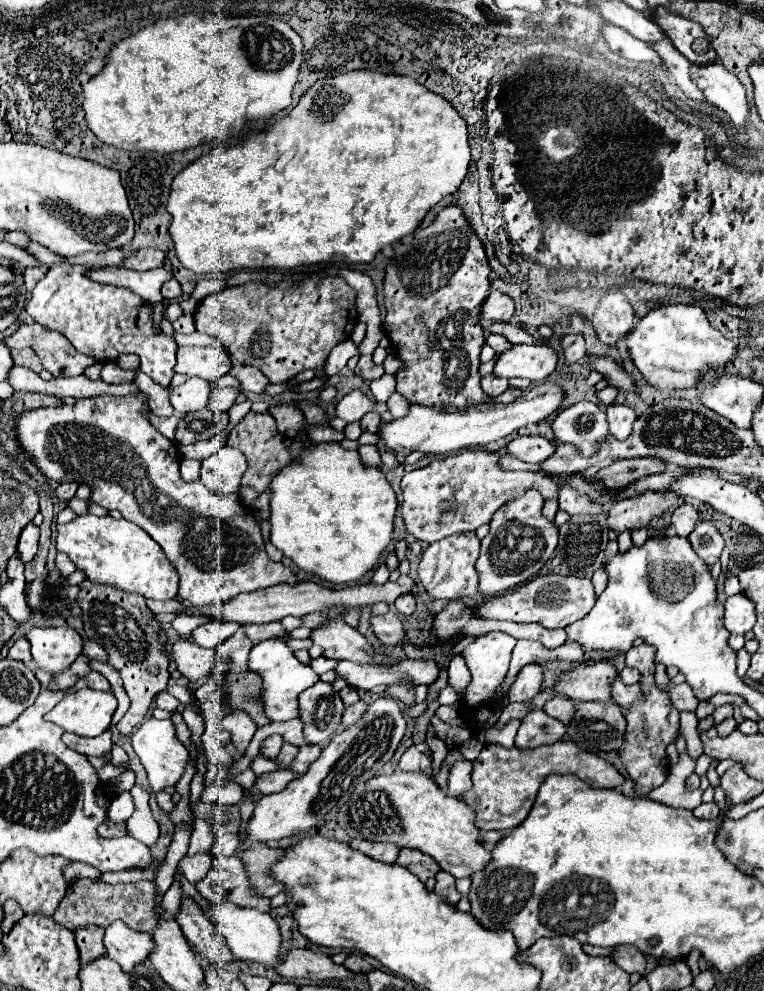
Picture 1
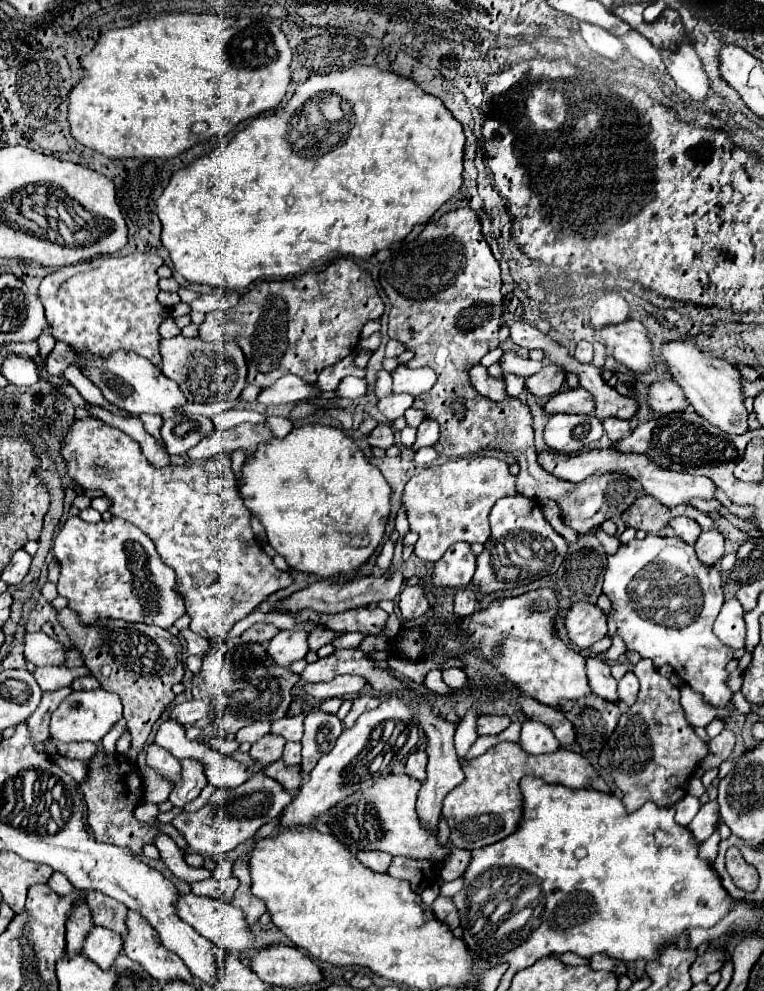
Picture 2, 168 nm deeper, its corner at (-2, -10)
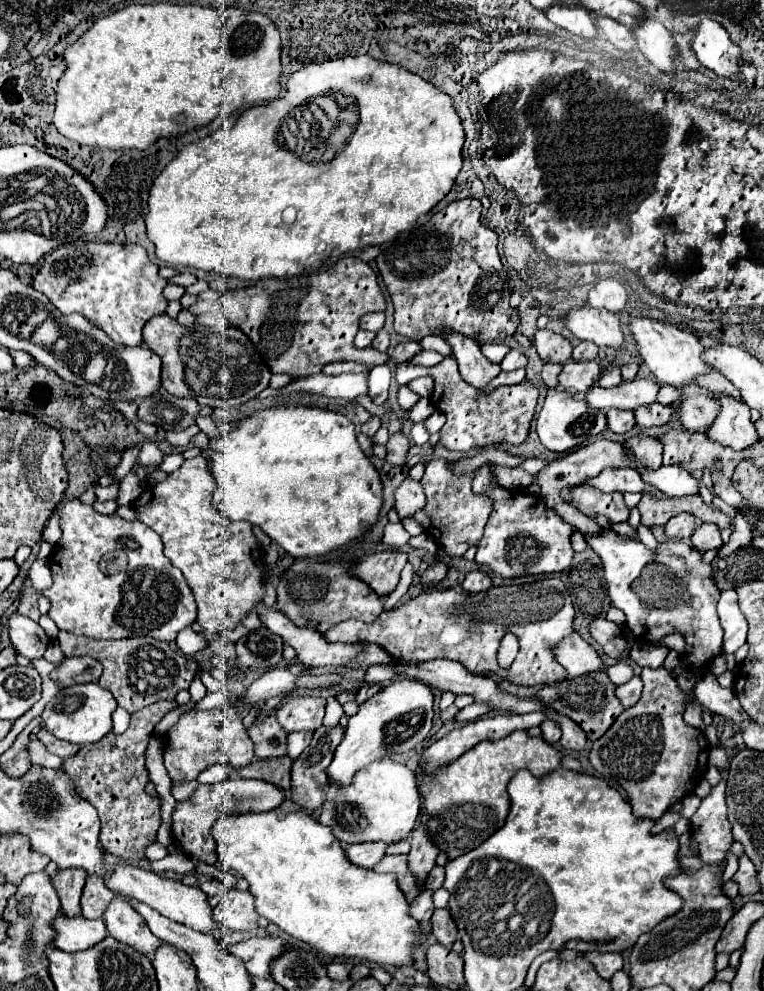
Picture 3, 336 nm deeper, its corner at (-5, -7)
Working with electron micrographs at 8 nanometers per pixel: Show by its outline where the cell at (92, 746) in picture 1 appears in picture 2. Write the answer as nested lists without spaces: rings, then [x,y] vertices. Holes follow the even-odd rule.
[[[57,742],[57,750],[59,750],[61,756],[87,762],[89,758],[93,758],[99,752],[99,746],[97,744],[91,744],[91,742],[71,742],[71,744]]]

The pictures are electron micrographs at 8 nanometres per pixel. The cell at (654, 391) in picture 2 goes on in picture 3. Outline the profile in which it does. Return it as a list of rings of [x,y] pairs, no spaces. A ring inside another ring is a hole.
[[[686,397],[678,405],[678,417],[688,431],[708,431],[720,411],[720,403],[710,397]]]

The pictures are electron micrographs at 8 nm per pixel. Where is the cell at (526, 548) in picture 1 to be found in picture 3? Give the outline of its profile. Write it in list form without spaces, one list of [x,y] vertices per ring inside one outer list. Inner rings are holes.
[[[484,465],[474,475],[472,491],[494,499],[492,515],[486,523],[482,539],[478,541],[476,563],[492,569],[492,573],[500,577],[522,577],[540,573],[548,575],[564,571],[570,565],[574,557],[570,537],[576,527],[566,523],[554,509],[550,509],[542,497],[534,497],[524,491],[508,491],[498,485],[494,487],[490,471]]]

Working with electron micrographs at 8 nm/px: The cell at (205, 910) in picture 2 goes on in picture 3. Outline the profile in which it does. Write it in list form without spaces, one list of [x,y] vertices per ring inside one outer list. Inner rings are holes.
[[[118,865],[114,867],[106,877],[104,877],[106,887],[114,893],[114,895],[122,895],[124,899],[136,899],[138,903],[150,905],[154,911],[158,911],[160,915],[182,923],[190,929],[208,933],[210,929],[216,927],[216,923],[210,919],[210,907],[206,903],[206,895],[202,895],[202,891],[198,891],[198,887],[188,887],[182,885],[180,881],[168,879],[168,877],[160,877],[154,871],[142,869],[142,867],[134,867],[134,865]]]

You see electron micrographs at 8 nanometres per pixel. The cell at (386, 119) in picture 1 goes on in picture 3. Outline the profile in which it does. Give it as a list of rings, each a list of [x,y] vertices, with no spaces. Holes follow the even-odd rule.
[[[368,55],[362,57],[342,57],[330,59],[326,63],[312,63],[296,71],[290,81],[286,95],[274,99],[266,105],[256,105],[240,113],[230,129],[218,129],[212,135],[184,145],[178,155],[162,169],[154,179],[148,193],[148,215],[146,215],[146,235],[156,247],[156,257],[166,265],[188,265],[202,271],[226,273],[240,279],[264,279],[264,277],[294,277],[318,271],[328,259],[342,253],[358,251],[366,245],[380,245],[394,239],[400,231],[410,229],[414,221],[428,213],[438,201],[446,197],[462,169],[462,143],[464,129],[458,113],[452,107],[452,99],[436,89],[422,77],[406,71],[400,65],[376,61]]]

